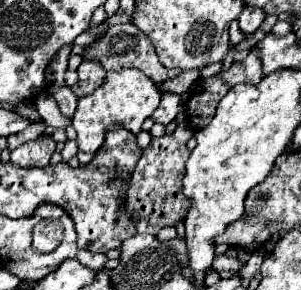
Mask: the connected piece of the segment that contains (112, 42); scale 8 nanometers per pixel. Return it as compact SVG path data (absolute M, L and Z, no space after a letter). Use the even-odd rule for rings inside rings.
M133 24L111 26L111 28L107 30L107 34L105 34L97 44L93 44L93 46L89 46L89 48L85 50L85 58L101 62L107 72L111 72L111 70L119 72L119 70L123 70L123 68L137 68L137 70L141 70L145 76L149 76L155 84L161 84L161 82L165 82L167 78L173 78L173 72L171 72L171 70L165 70L165 66L161 66L161 62L159 62L159 58L157 58L157 54L155 54L155 46L153 46L153 42L149 40L149 36L143 34L141 30L137 30L137 26L133 26Z

